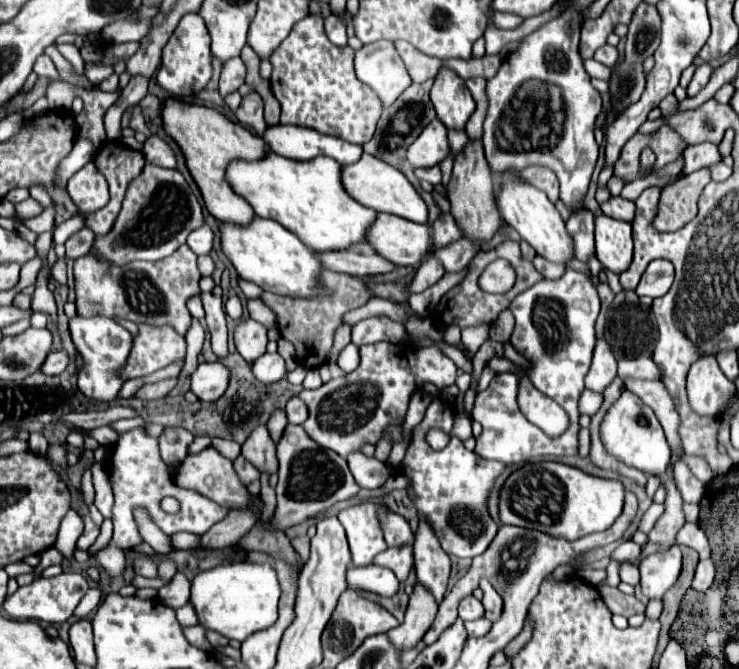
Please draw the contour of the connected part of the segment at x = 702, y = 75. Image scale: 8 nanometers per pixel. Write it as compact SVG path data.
M702 63L698 69L696 69L696 73L694 73L694 77L692 77L692 81L690 81L690 85L688 85L688 97L694 97L702 87L706 87L706 83L708 83L708 79L710 79L710 75L712 75L712 69L710 69L710 65L706 65L706 63Z

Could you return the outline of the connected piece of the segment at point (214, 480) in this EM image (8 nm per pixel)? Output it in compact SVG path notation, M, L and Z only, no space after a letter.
M206 447L204 451L200 451L198 455L188 455L182 463L180 463L180 469L178 473L174 475L174 483L178 487L184 487L184 489L192 489L204 497L208 497L210 501L220 503L224 507L252 507L256 513L262 511L260 507L260 501L252 501L252 497L248 495L248 489L242 485L242 481L238 479L238 475L234 473L234 467L232 467L232 461L222 457L214 447Z

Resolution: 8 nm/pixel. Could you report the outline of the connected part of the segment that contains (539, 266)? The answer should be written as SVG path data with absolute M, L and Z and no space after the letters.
M540 255L534 259L534 267L536 271L544 277L544 279L560 279L566 271L564 265L558 265L558 263L546 263L546 259L540 259Z

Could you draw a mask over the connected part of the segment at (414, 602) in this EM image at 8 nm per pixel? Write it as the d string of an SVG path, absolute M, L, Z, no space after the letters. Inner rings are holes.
M422 583L414 585L414 591L410 595L410 603L406 609L406 619L400 623L396 629L390 629L390 641L400 649L410 649L414 647L422 635L430 629L434 617L438 611L438 603L430 591Z

